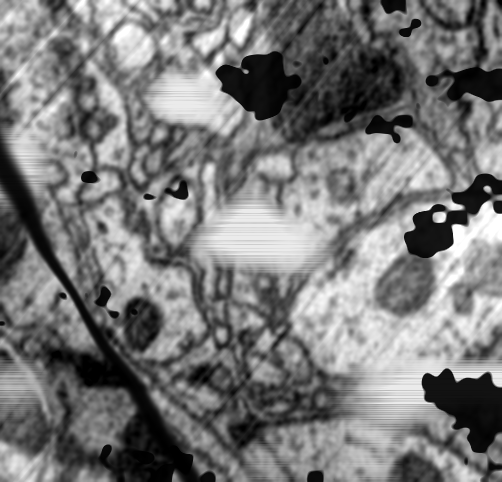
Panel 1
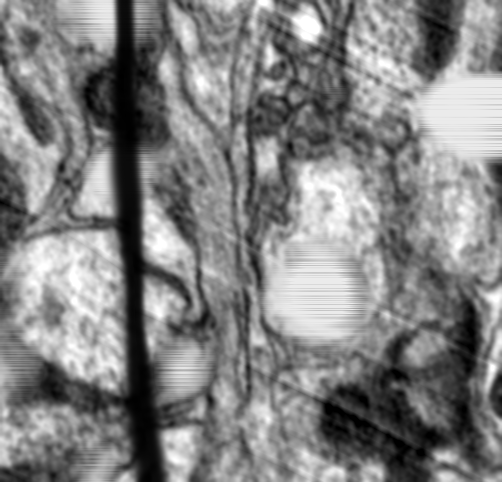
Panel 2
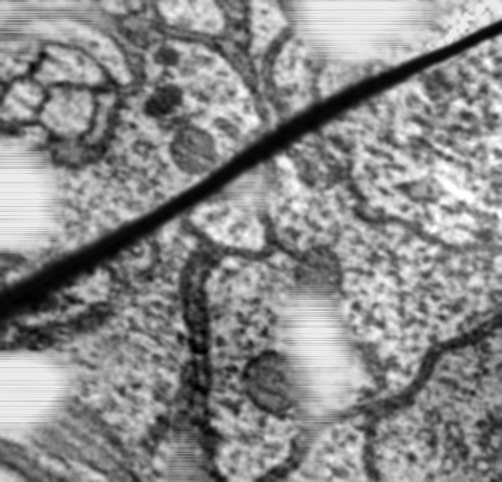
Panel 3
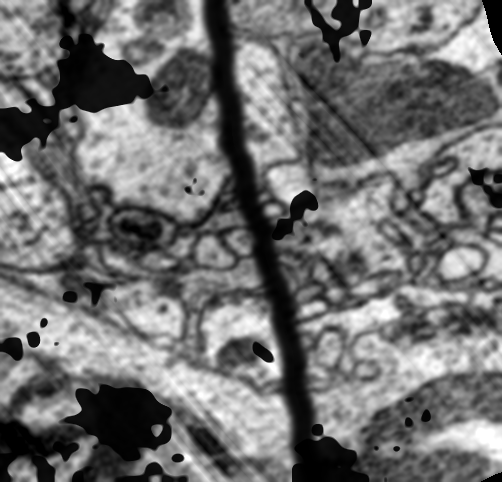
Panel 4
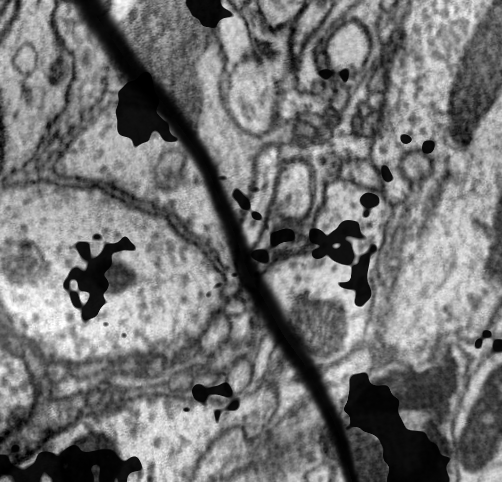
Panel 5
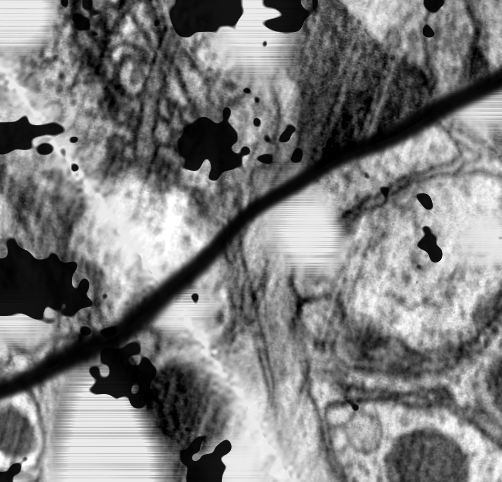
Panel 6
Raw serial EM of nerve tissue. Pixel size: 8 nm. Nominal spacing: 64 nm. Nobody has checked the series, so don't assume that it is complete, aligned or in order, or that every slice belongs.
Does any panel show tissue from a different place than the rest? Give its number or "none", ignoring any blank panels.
3

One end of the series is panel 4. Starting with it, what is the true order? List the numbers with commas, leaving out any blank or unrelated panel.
4, 1, 5, 2, 6

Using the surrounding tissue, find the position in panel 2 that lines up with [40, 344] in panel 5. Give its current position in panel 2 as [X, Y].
[84, 388]

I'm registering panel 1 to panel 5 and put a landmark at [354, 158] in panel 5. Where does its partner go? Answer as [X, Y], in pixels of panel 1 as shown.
[115, 165]

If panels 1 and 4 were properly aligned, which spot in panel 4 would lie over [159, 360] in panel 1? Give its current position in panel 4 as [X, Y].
[199, 345]

